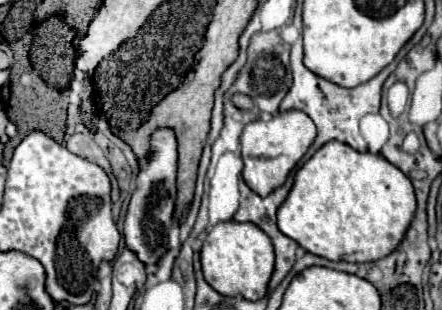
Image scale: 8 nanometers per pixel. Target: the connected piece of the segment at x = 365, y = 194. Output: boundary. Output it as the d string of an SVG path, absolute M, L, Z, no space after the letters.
M328 142L294 174L292 190L278 208L278 228L288 238L296 240L306 252L346 262L374 262L398 248L410 220L414 216L416 196L406 174L390 164L380 154L356 152L348 144Z

